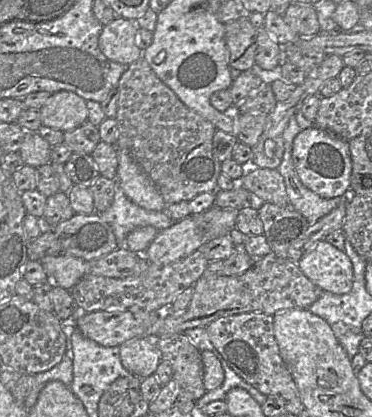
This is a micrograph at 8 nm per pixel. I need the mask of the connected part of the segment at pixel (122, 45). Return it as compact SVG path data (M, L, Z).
M115 17L103 26L99 36L99 48L110 60L129 66L142 57L137 46L138 26L135 21Z

